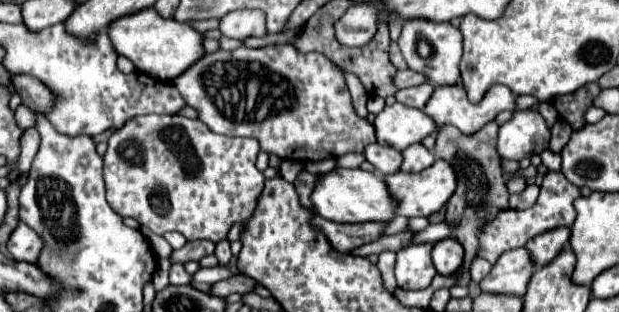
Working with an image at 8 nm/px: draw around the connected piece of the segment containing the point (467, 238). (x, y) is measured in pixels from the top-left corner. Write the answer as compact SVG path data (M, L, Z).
M488 122L480 132L474 132L472 136L464 136L458 128L448 126L448 124L444 128L436 130L434 156L440 160L446 160L454 168L456 184L458 184L456 192L448 200L448 210L446 210L446 220L458 224L456 238L460 240L460 244L466 250L464 274L460 276L458 286L468 286L468 282L470 282L468 266L478 250L478 238L476 238L478 228L482 228L482 224L492 220L500 210L508 208L510 194L506 190L504 174L500 168L502 160L496 152L496 138L498 138L498 124L496 122Z

